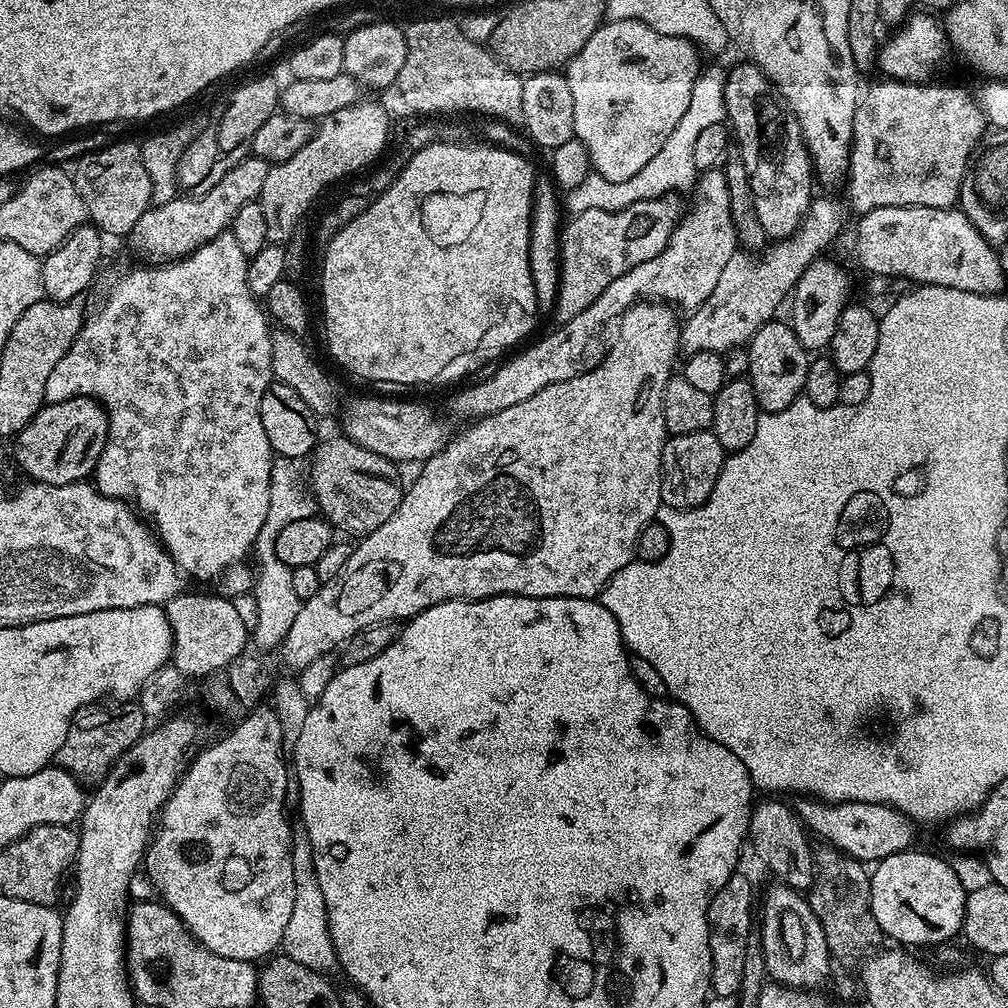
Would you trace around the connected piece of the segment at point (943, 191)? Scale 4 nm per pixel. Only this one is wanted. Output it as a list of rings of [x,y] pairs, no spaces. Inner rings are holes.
[[[881,79],[881,84],[876,84],[868,93],[859,97],[854,110],[854,130],[852,131],[852,153],[848,159],[846,185],[848,184],[848,204],[856,211],[863,214],[870,210],[878,210],[882,206],[902,206],[903,208],[950,208],[960,199],[960,187],[964,175],[971,164],[978,145],[986,135],[986,121],[977,97],[972,96],[964,88],[956,84],[932,84],[933,82],[913,82],[910,80]]]

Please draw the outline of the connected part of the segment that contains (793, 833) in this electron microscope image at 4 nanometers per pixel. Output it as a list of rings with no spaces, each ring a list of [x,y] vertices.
[[[764,798],[764,800],[755,805],[752,809],[752,817],[748,823],[748,839],[747,843],[752,844],[752,848],[759,860],[776,876],[781,883],[787,885],[799,892],[809,891],[815,885],[815,855],[813,849],[809,848],[808,840],[809,835],[806,833],[806,829],[803,824],[800,823],[797,813],[792,812],[784,804],[779,804],[779,799],[776,798]]]

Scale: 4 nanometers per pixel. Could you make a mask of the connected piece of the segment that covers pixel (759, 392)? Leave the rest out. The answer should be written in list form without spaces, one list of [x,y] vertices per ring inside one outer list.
[[[773,318],[762,325],[753,334],[746,345],[748,352],[748,372],[746,379],[752,384],[754,398],[758,402],[761,413],[786,410],[786,406],[797,403],[801,399],[806,382],[806,370],[810,353],[802,346],[798,334],[794,334],[791,323]]]

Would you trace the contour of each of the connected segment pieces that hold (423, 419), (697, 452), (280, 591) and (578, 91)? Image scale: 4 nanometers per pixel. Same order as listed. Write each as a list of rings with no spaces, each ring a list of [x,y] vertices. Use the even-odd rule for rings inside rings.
[[[360,396],[353,404],[343,405],[343,435],[374,454],[382,454],[387,460],[416,460],[423,462],[438,454],[448,445],[454,429],[440,416],[435,416],[424,404],[412,400],[383,400],[380,396]]]
[[[712,431],[669,435],[660,463],[660,499],[665,508],[697,508],[710,498],[726,453]]]
[[[275,455],[272,459],[270,474],[270,507],[266,514],[266,521],[258,532],[252,551],[254,558],[254,577],[252,595],[257,606],[257,622],[252,627],[250,634],[251,643],[264,651],[272,652],[279,649],[280,644],[285,640],[290,627],[294,626],[294,620],[298,616],[298,610],[302,601],[298,594],[294,593],[294,585],[291,580],[291,568],[277,558],[277,550],[274,542],[283,527],[290,526],[290,523],[303,518],[317,515],[316,501],[311,497],[307,487],[302,484],[302,478],[298,470],[297,461],[285,456]]]
[[[642,21],[601,23],[590,42],[566,65],[570,94],[574,94],[575,139],[586,146],[595,175],[610,182],[626,182],[666,146],[666,138],[686,114],[690,90],[694,90],[694,82],[702,71],[699,54],[691,40],[660,34]]]

